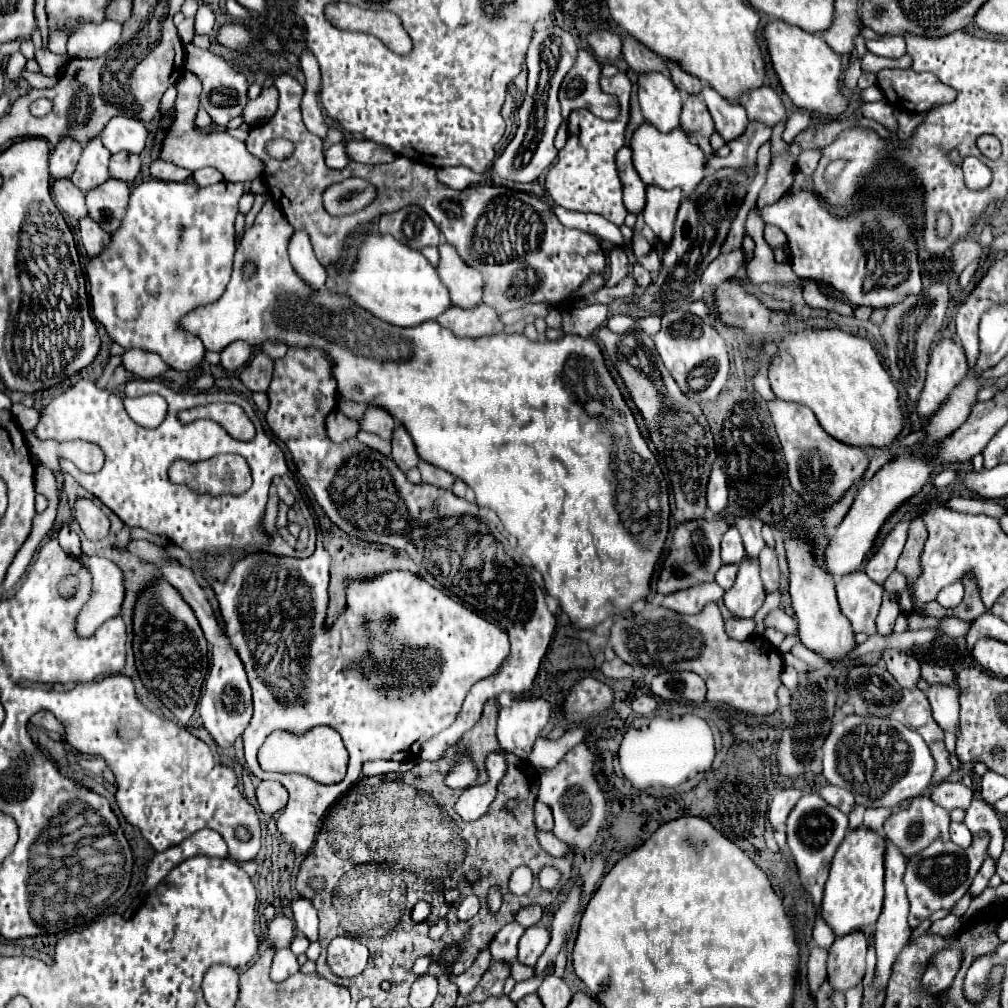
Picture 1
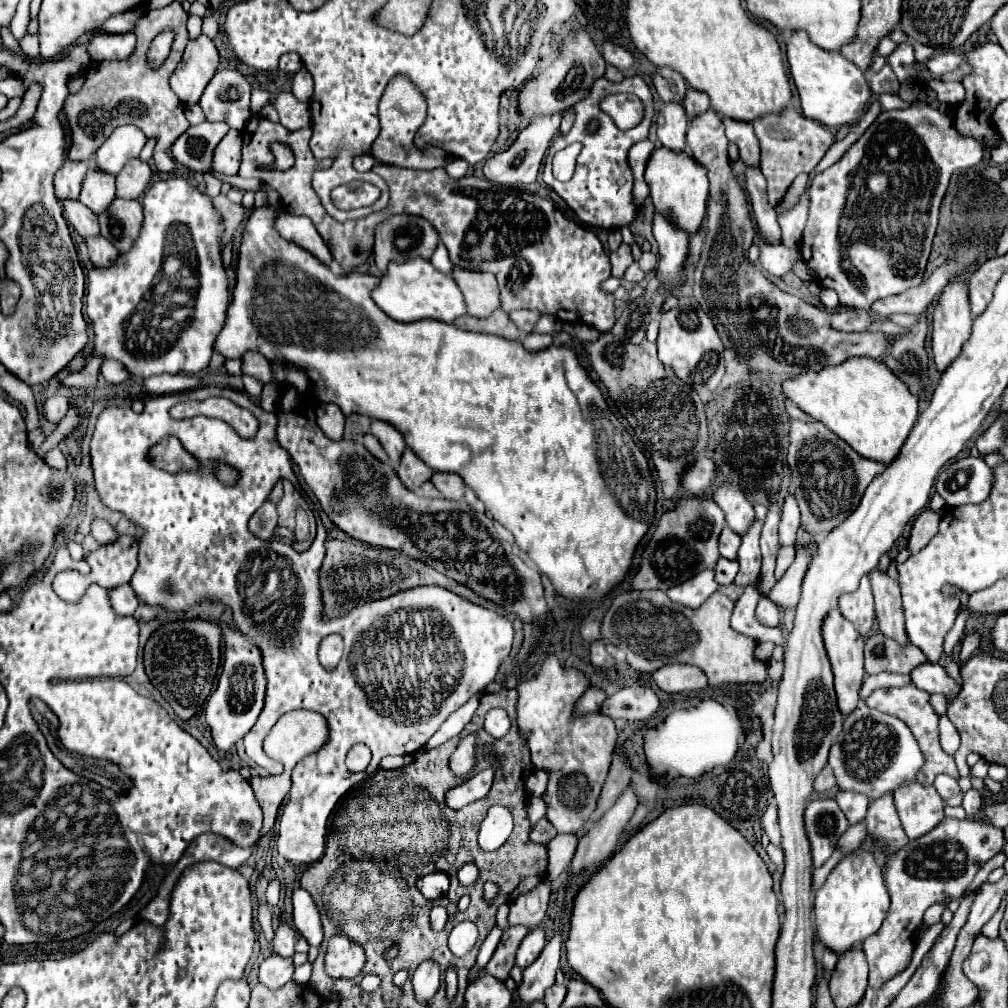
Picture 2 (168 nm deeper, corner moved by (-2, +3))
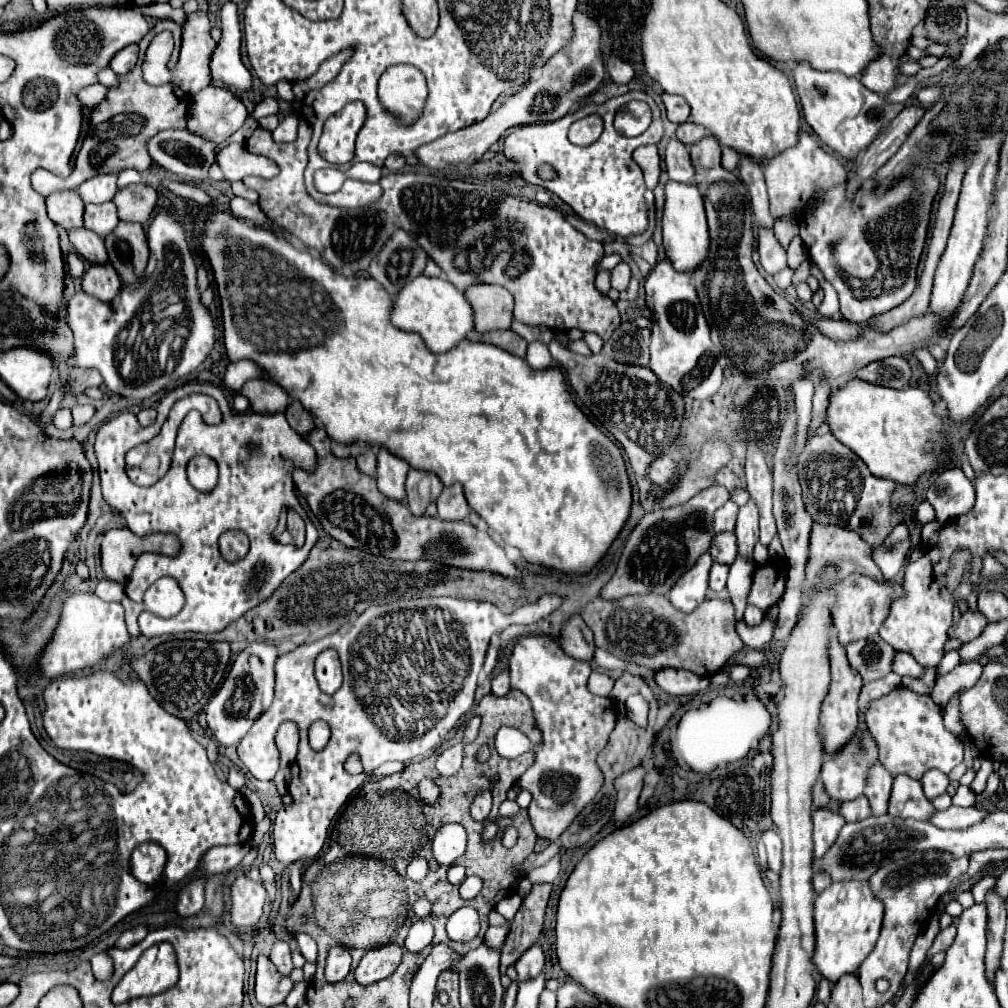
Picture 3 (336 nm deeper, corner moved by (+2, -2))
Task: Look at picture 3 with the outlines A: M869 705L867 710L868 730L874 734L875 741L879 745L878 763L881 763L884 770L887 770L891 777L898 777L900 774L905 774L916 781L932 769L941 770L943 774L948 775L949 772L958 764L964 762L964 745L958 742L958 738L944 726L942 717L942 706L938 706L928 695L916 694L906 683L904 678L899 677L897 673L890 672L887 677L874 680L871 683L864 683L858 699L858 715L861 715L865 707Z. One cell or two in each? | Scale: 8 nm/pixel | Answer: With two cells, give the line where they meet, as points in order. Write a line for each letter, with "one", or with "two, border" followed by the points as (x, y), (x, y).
A: two, border (903, 683), (891, 688), (867, 704)

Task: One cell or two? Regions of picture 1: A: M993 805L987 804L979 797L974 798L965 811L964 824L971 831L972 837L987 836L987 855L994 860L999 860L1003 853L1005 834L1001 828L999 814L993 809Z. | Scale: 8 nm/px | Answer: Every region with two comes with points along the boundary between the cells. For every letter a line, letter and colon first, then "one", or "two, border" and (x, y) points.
A: one

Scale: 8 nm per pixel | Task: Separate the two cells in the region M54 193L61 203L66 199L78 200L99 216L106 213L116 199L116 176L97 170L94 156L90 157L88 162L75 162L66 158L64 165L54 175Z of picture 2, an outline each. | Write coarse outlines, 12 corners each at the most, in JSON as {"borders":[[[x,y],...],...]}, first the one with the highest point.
{"borders":[[[90,157],[78,201],[99,216],[115,199],[116,176]],[[66,158],[54,175],[57,200],[79,200],[88,162]]]}

